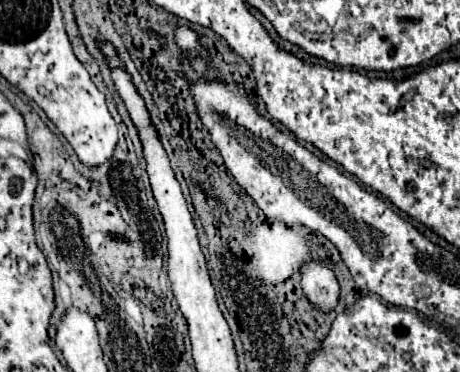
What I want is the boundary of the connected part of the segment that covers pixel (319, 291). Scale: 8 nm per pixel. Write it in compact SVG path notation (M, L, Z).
M310 262L302 266L302 288L312 304L320 310L334 310L338 304L340 286L330 268Z

